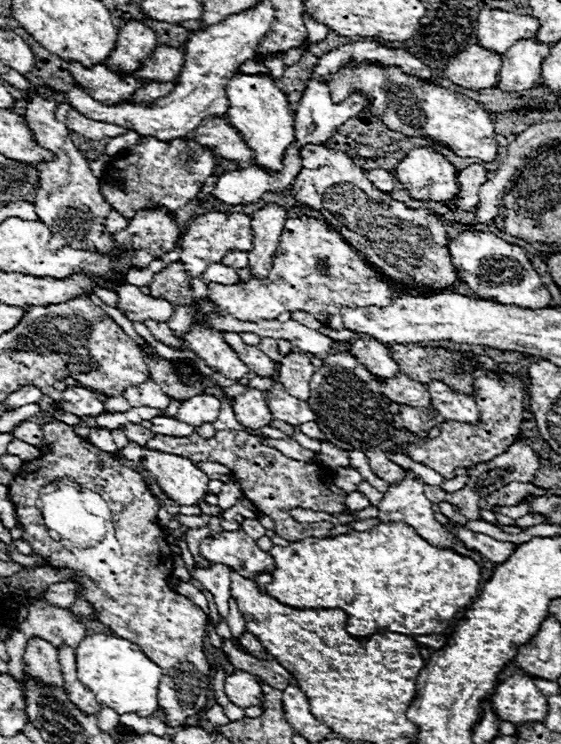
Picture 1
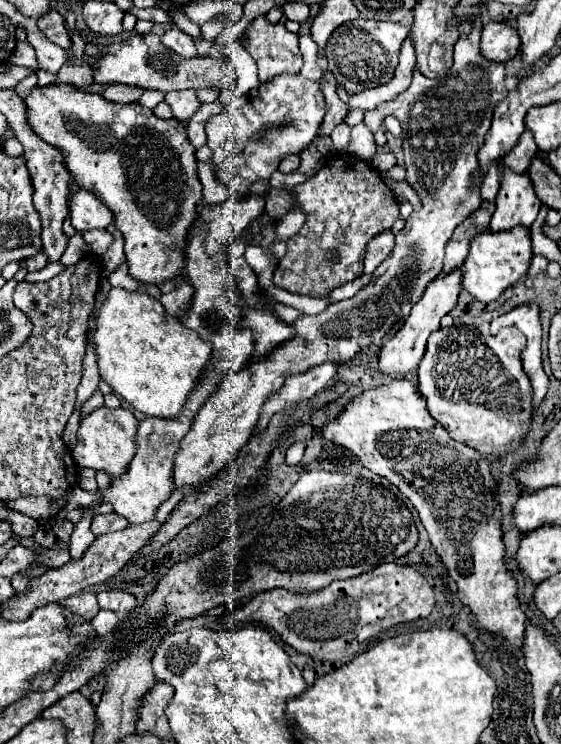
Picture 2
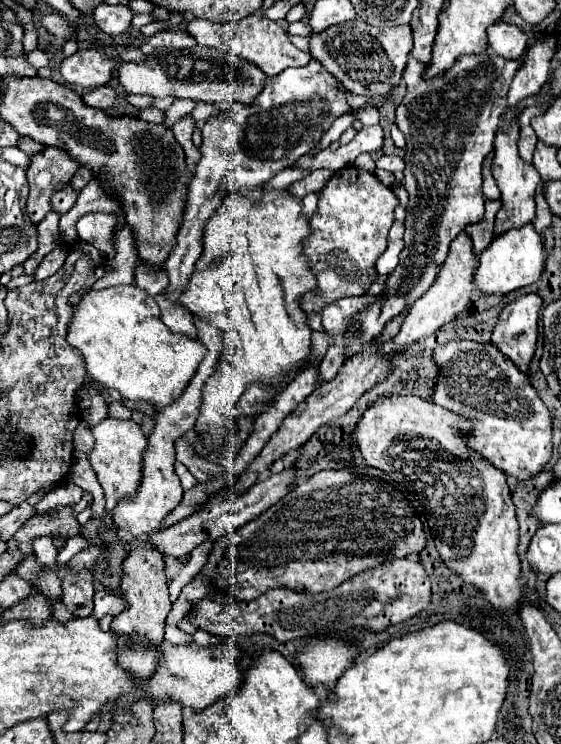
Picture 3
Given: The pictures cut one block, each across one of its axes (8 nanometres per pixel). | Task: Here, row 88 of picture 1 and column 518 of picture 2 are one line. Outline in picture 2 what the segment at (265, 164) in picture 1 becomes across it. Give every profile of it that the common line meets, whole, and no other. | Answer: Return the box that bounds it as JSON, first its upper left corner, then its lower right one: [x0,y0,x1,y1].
[462,226,534,304]

